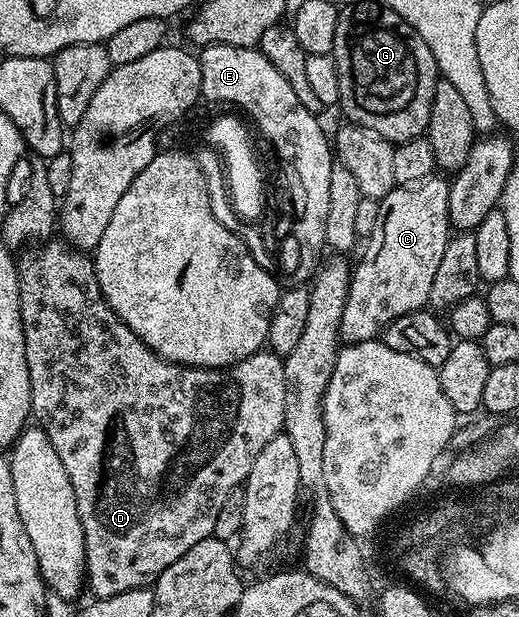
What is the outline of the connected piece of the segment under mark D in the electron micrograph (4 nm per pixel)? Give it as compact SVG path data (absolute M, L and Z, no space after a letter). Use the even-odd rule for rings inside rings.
M47 240L42 244L31 244L18 255L19 303L21 304L21 324L25 332L25 360L29 364L29 384L31 385L31 413L44 434L49 436L57 456L65 464L67 481L73 484L75 513L81 520L83 529L83 569L85 586L92 590L96 599L117 596L126 590L141 590L150 587L156 578L173 564L193 544L212 537L217 524L217 512L221 504L233 490L246 483L253 460L261 453L261 448L280 434L285 420L285 368L283 358L264 348L259 353L241 360L235 366L225 366L221 370L206 370L203 366L183 366L180 362L170 362L155 354L117 317L113 308L97 284L95 263L84 251L75 249L66 240Z

